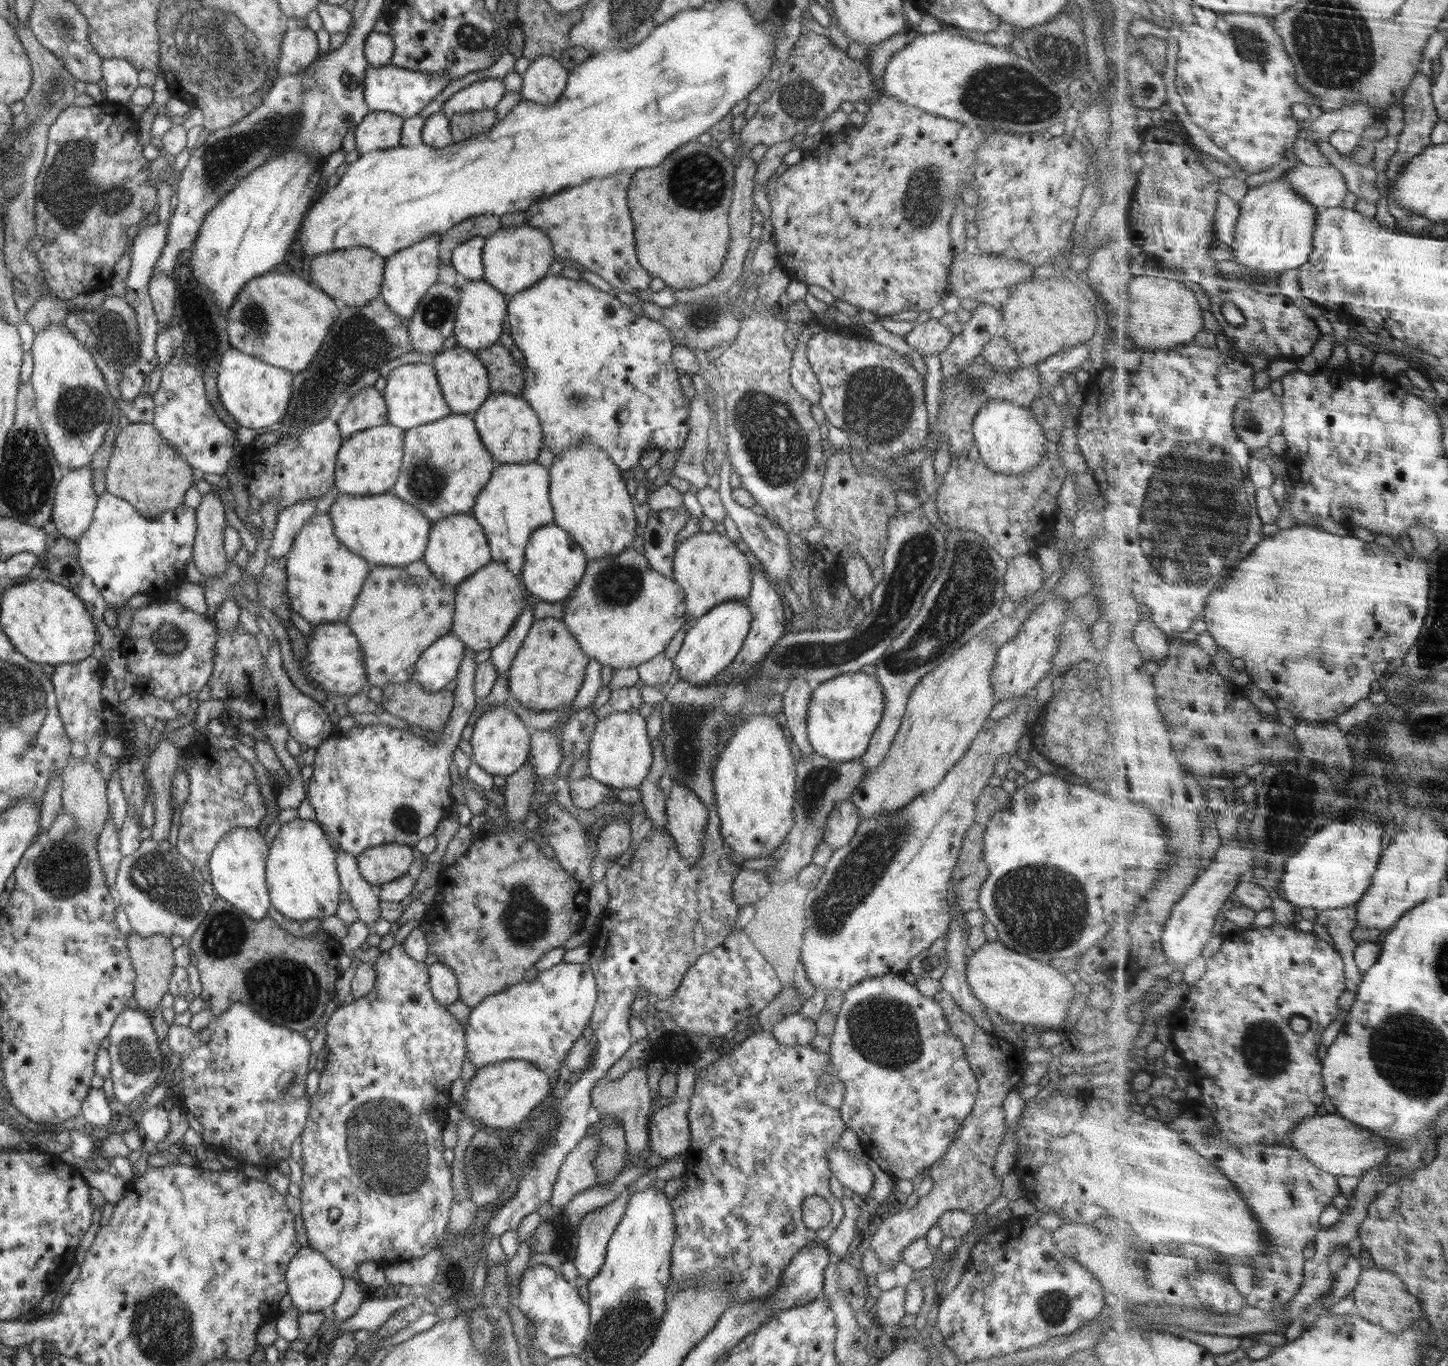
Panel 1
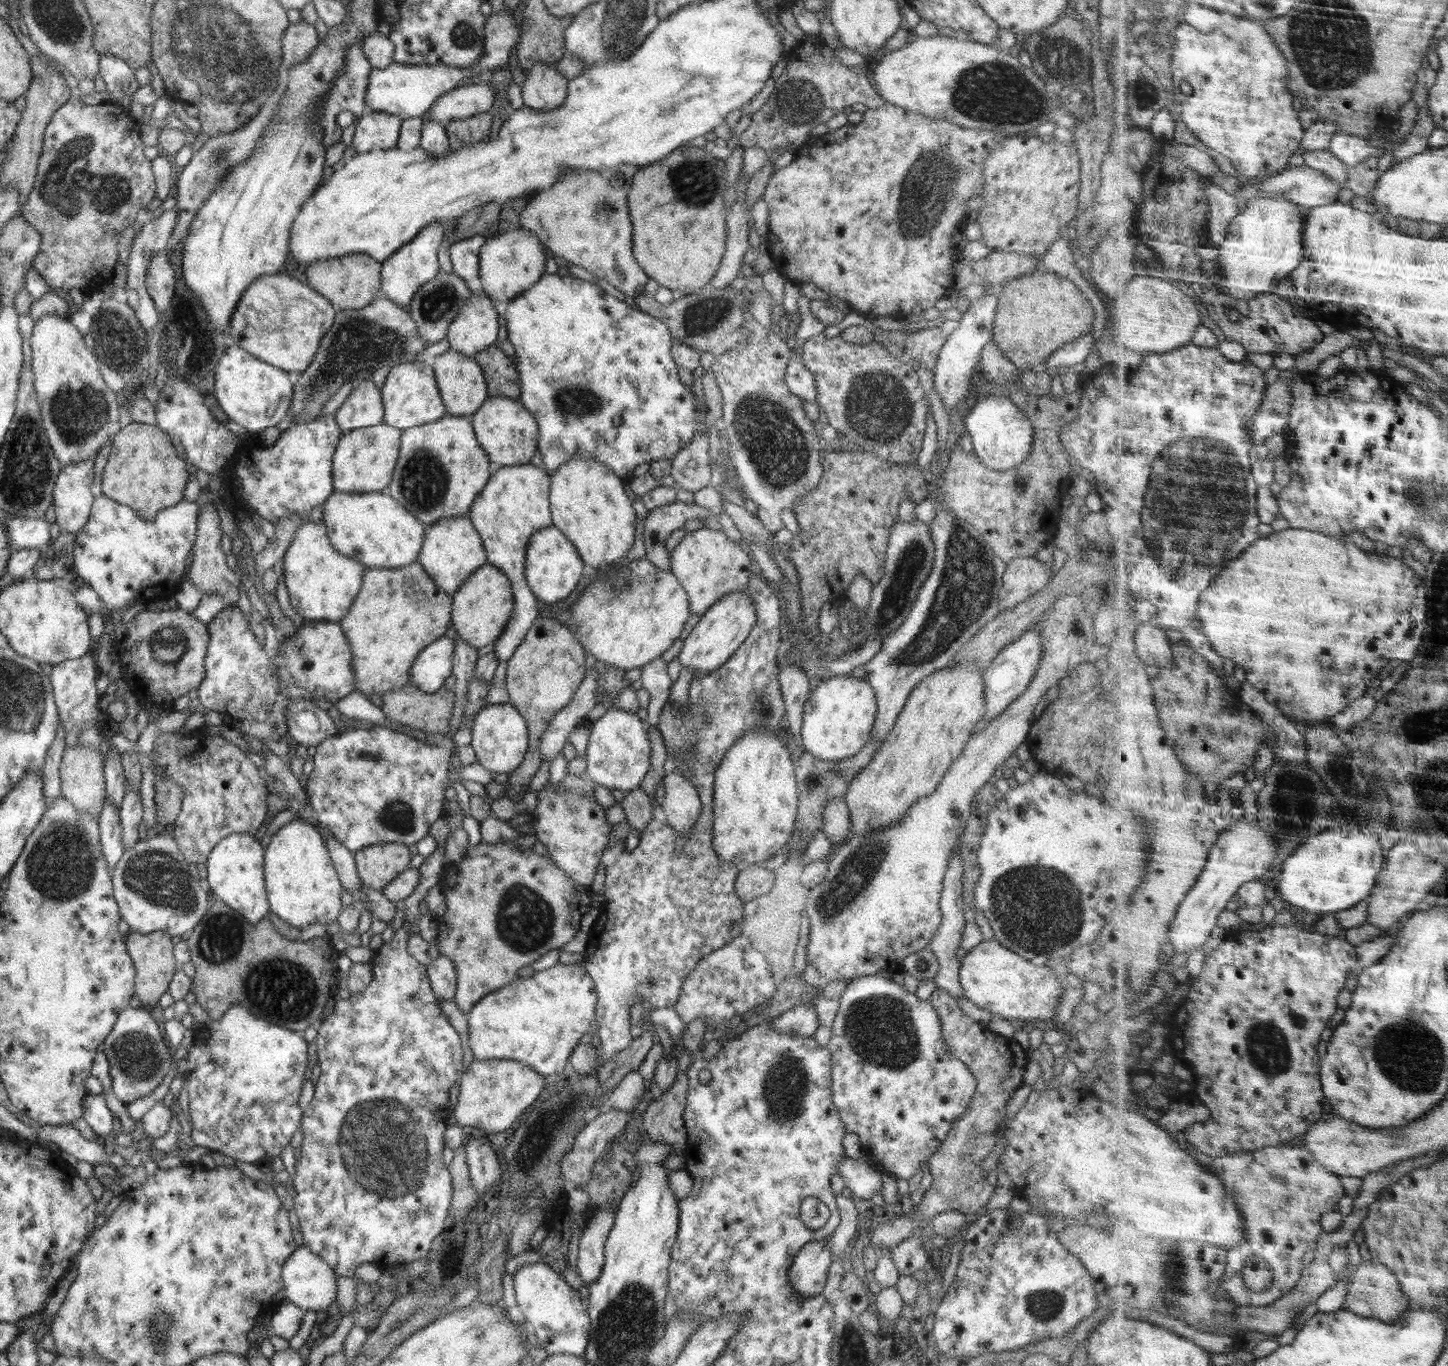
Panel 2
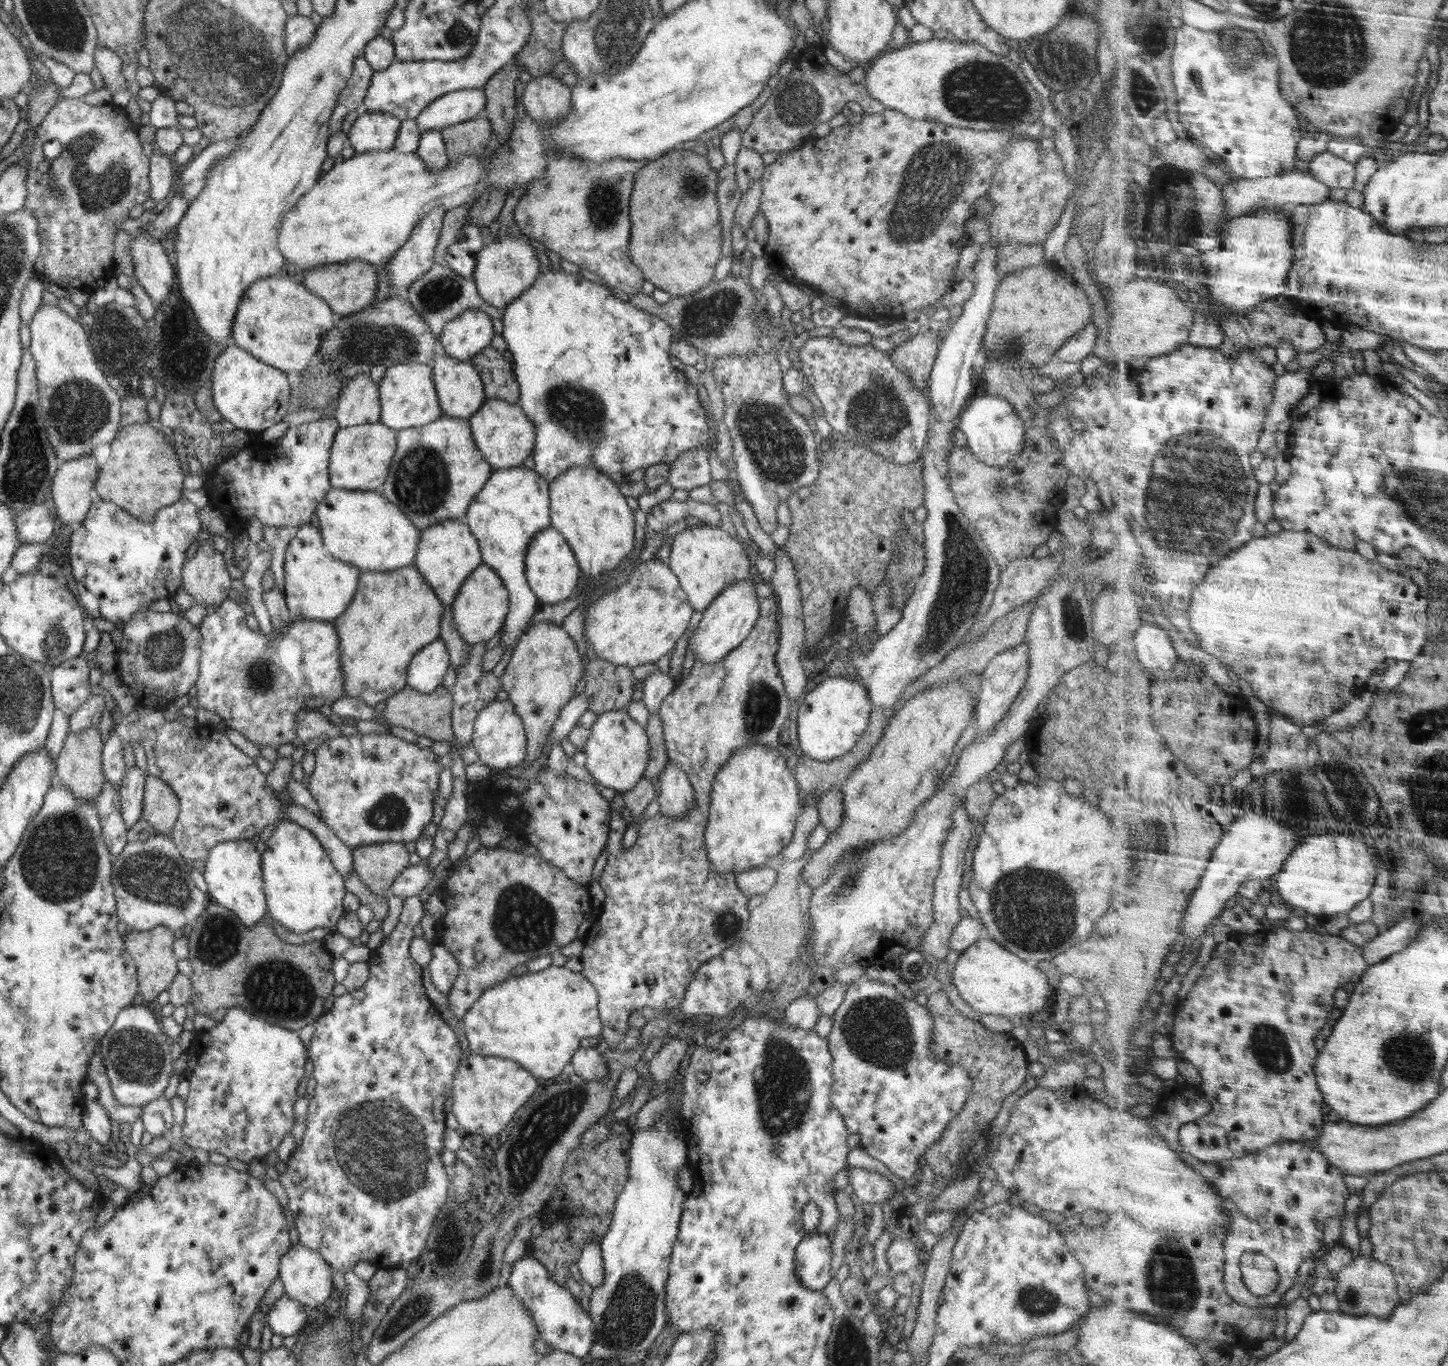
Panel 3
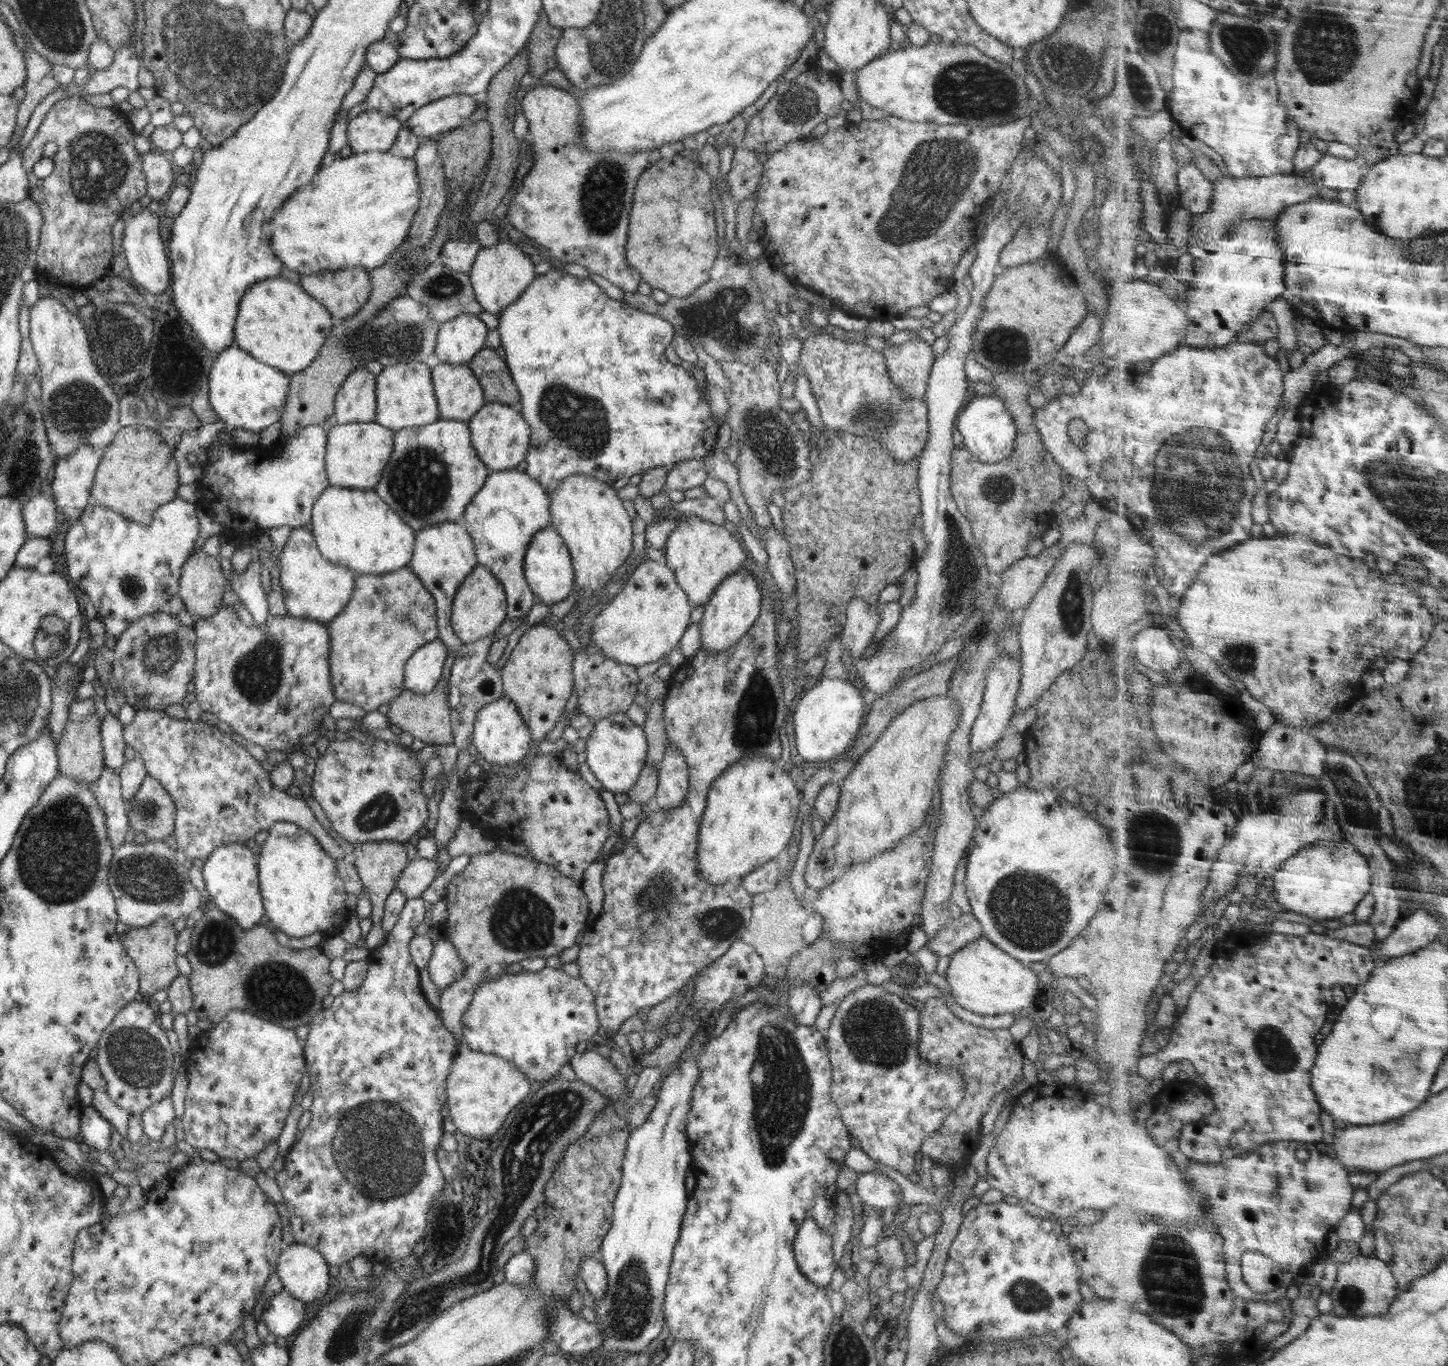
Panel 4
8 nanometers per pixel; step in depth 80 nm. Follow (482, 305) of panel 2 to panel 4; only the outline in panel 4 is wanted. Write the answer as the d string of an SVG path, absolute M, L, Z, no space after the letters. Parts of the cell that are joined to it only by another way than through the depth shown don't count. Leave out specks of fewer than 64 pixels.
M462 314L439 326L439 364L467 365L486 344L489 329L478 315Z

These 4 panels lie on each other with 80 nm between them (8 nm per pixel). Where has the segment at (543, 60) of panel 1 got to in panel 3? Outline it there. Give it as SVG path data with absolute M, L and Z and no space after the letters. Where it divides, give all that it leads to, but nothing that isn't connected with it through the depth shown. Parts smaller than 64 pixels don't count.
M551 73L528 82L522 97L526 114L535 123L553 122L571 111L571 89Z

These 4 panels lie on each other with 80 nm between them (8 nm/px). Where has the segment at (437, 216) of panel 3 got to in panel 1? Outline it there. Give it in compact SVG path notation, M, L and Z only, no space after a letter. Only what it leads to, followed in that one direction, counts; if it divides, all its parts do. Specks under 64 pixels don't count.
M439 237L423 238L420 242L405 249L400 249L392 256L385 259L383 270L383 281L379 297L384 300L384 304L400 318L409 322L416 311L416 306L420 300L428 293L428 288L438 280L439 273Z

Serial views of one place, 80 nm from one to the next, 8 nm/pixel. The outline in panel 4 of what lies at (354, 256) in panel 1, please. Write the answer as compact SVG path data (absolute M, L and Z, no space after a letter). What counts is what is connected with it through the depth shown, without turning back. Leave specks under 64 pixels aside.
M362 266L348 267L342 270L326 270L312 274L312 276L301 276L300 286L302 289L322 304L322 307L326 308L335 321L347 320L356 315L372 293L369 271Z

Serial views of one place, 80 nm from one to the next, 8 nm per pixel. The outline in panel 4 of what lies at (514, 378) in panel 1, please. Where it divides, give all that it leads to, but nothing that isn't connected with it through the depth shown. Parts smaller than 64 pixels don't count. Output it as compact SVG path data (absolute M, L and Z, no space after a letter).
M484 346L467 366L483 388L486 402L518 407L519 390L514 384L506 362L494 349Z

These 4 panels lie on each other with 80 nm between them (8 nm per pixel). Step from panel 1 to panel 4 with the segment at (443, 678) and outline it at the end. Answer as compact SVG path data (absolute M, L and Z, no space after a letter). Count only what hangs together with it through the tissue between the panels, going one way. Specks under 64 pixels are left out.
M438 638L423 644L414 651L406 661L404 669L404 686L418 694L428 694L442 679L442 668L448 650Z

